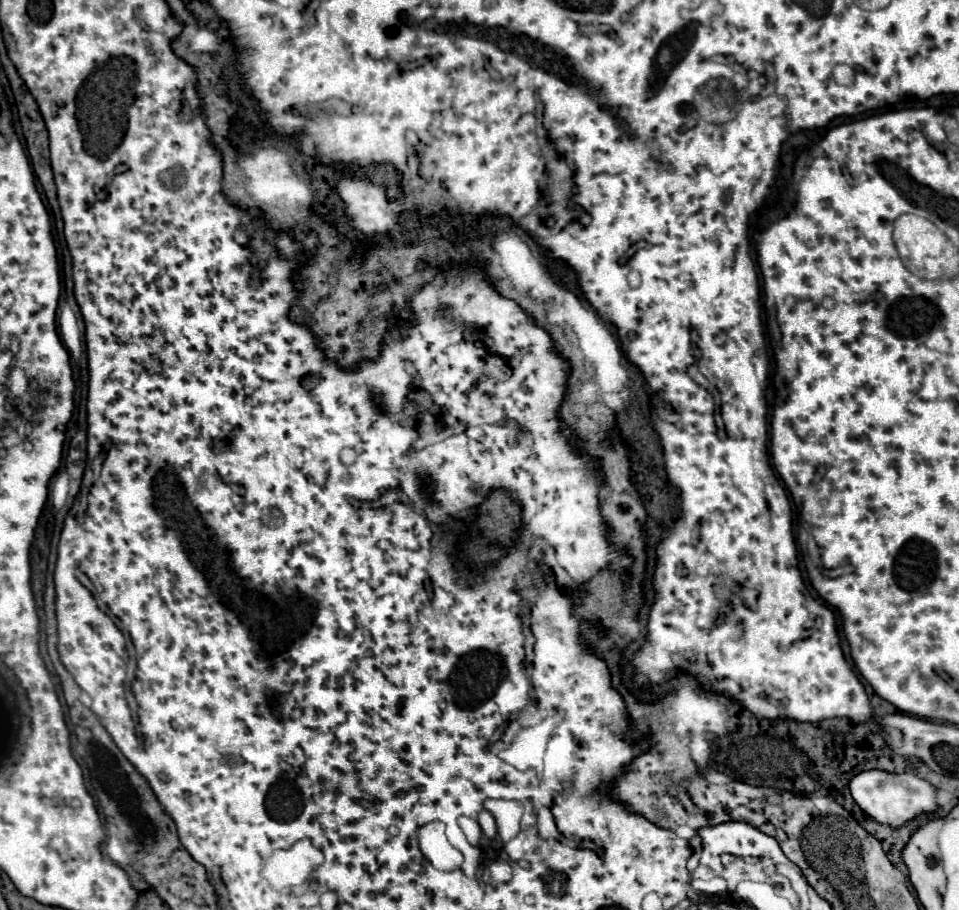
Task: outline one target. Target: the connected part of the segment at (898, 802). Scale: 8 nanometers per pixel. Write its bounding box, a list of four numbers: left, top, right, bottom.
[850,769,938,828]

